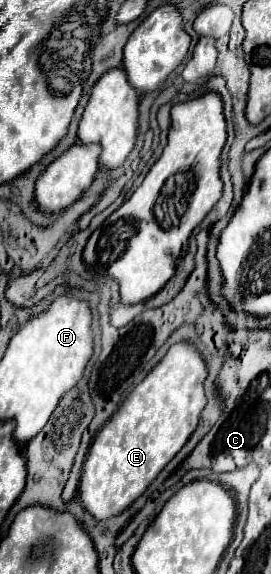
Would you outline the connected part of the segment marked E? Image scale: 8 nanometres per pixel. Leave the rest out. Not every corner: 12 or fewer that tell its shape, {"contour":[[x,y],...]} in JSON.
{"contour":[[173,344],[95,436],[79,498],[121,514],[185,446],[207,366]]}

